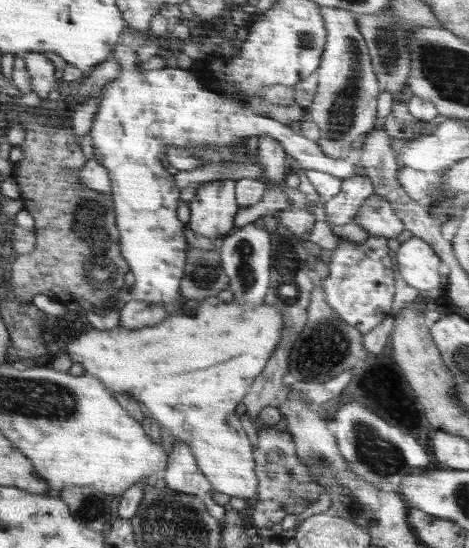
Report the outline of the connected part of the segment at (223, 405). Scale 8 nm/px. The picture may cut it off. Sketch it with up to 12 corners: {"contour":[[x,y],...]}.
{"contour":[[204,299],[66,350],[146,403],[211,487],[250,504],[236,417],[281,340],[274,305]]}

